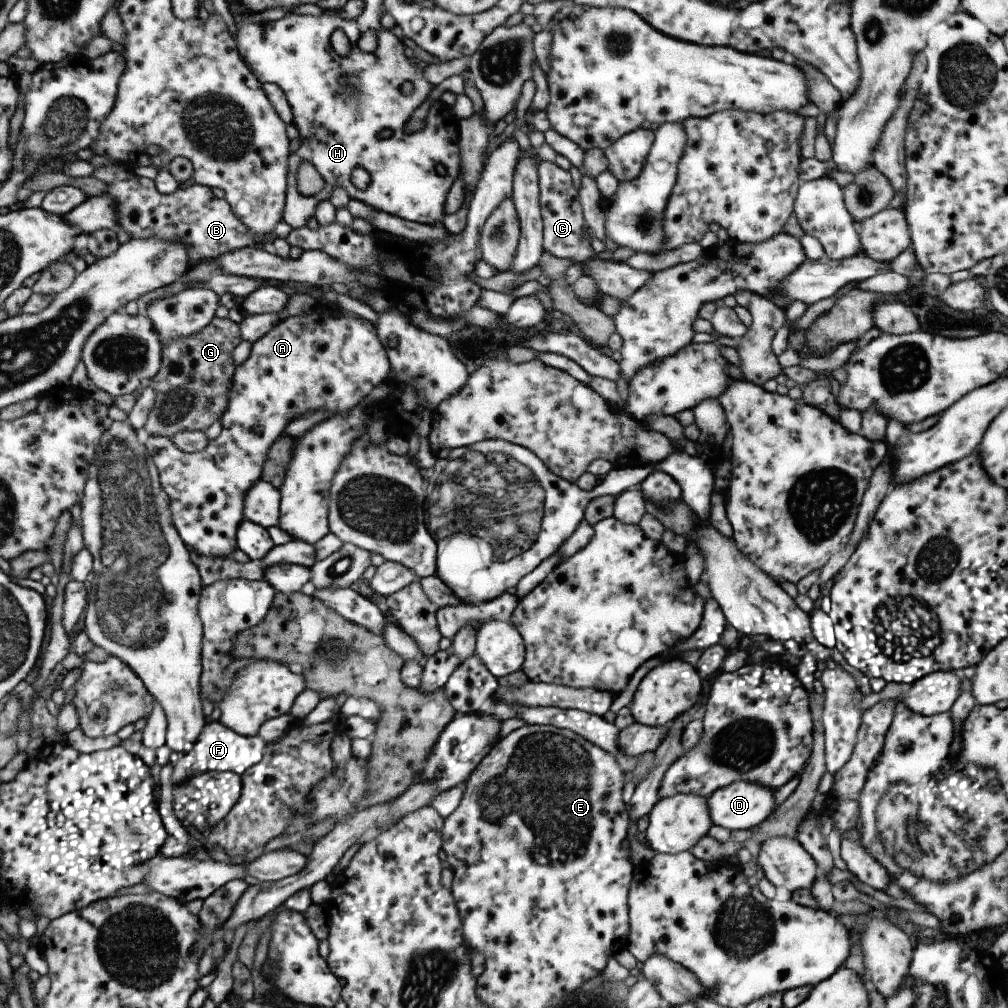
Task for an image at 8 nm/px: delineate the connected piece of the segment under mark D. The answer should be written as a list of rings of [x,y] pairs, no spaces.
[[[745,781],[714,790],[707,798],[712,824],[729,830],[749,830],[763,822],[777,806],[773,790]]]

